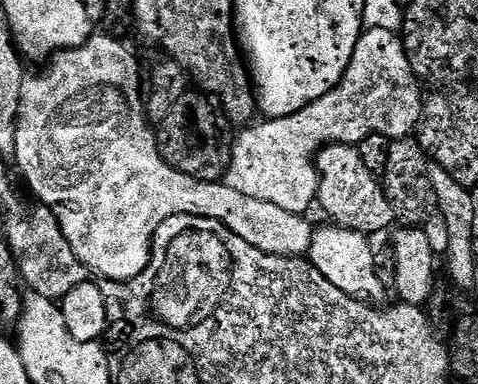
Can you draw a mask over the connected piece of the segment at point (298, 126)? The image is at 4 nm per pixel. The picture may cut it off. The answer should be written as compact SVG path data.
M388 29L363 30L344 77L327 95L320 97L320 101L312 101L312 105L283 119L266 119L239 130L242 132L232 143L224 182L227 187L236 189L236 193L244 193L244 197L256 197L256 201L268 201L280 205L280 209L288 209L288 213L305 216L306 210L315 206L318 197L318 152L332 143L356 145L369 135L383 135L391 141L413 136L422 121L423 94L401 38Z

